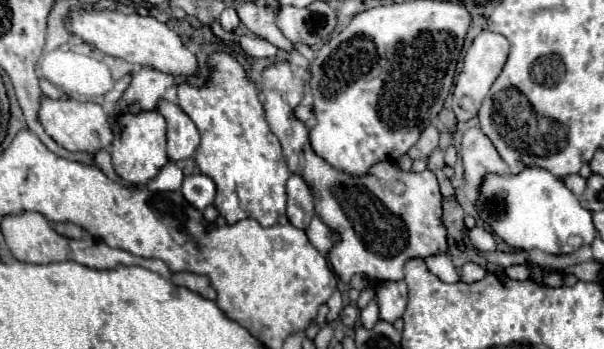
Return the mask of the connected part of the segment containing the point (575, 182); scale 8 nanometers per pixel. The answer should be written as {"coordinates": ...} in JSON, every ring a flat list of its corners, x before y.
{"coordinates":[[568,175,568,177,564,177,564,185,566,185,572,193,582,195,582,193,584,193,584,187,586,187,586,179,582,179,580,175]]}

